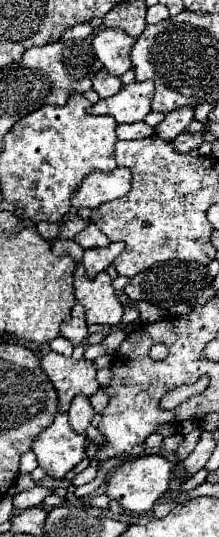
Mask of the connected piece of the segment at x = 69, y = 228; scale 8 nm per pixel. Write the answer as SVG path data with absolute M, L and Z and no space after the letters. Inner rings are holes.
M79 216L67 220L67 222L61 226L59 238L75 238L83 228L87 228L89 222L91 222L91 220L83 220L83 218L79 218Z

